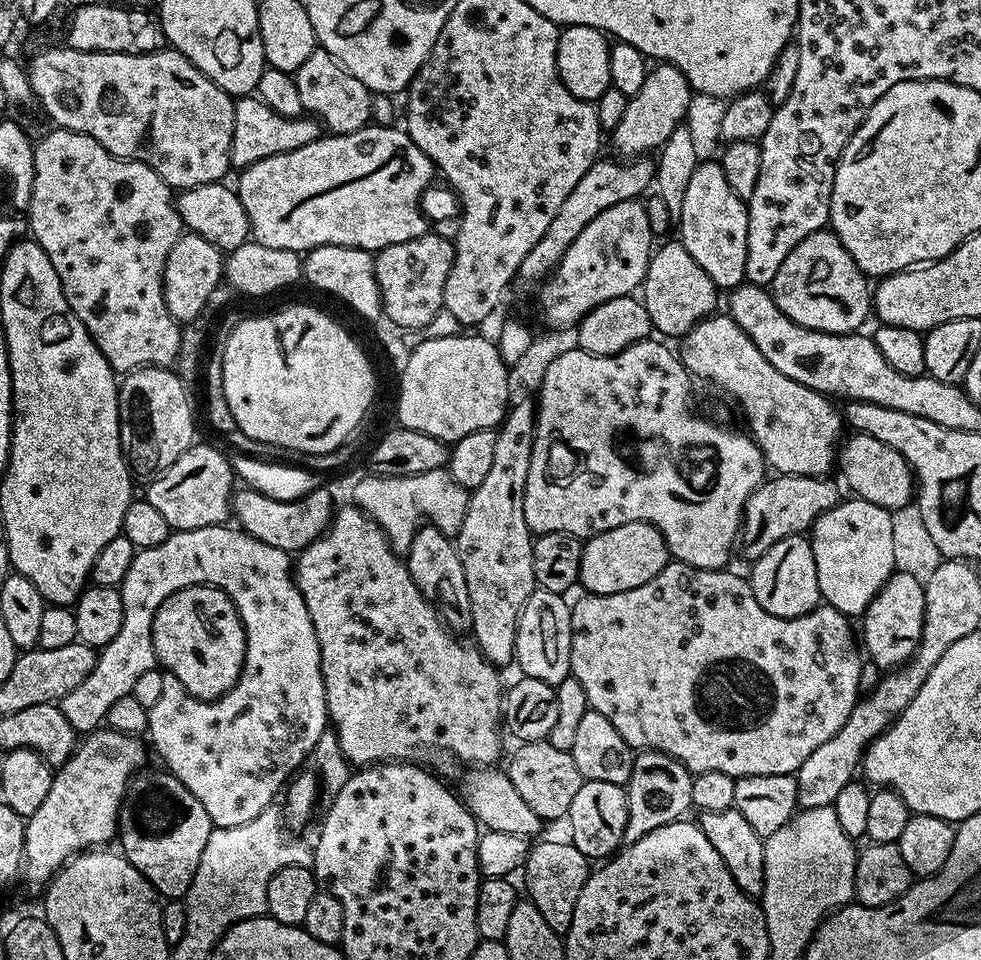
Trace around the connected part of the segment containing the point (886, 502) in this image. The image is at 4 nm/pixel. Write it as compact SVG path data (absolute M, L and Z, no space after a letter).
M856 432L852 437L845 439L838 448L838 472L844 475L844 480L848 483L848 488L853 497L865 500L866 502L874 502L874 506L882 506L889 510L897 510L896 508L904 508L907 504L911 505L914 500L916 490L916 477L912 474L912 467L906 462L906 458L902 458L902 454L898 454L898 450L894 450L894 446L886 446L886 442L878 442L878 438L870 438L870 434L865 432Z

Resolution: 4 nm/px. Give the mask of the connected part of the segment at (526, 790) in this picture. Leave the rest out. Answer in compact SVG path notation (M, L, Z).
M548 739L523 742L517 748L520 749L509 758L506 765L510 782L514 782L514 790L518 790L526 806L530 806L530 810L534 810L540 820L563 821L570 810L570 802L574 802L574 797L585 781L578 766L574 766L571 752L550 746Z

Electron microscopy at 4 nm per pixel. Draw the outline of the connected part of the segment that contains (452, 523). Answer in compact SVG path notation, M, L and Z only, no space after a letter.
M444 468L413 476L367 475L356 484L355 507L362 509L388 535L397 554L407 553L414 534L425 522L452 538L462 526L462 518L466 518L469 489L458 486Z

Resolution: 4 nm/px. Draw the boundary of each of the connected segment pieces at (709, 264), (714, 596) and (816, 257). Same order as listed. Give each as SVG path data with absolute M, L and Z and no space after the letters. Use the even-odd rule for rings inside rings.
M719 162L697 163L690 183L686 185L678 223L679 243L684 244L686 250L690 250L690 258L710 274L717 289L731 290L745 283L748 206L734 194L734 190L730 190L730 182L726 182L726 174Z
M669 562L662 571L654 574L654 578L650 578L650 582L642 582L642 586L634 586L634 590L622 590L622 594L581 595L581 600L571 605L570 674L578 682L582 682L589 709L602 714L602 718L607 718L610 726L614 726L614 730L622 734L628 747L633 750L665 752L675 760L682 761L693 774L718 770L737 778L762 774L790 776L799 770L806 758L810 758L810 754L814 754L814 750L818 750L818 746L822 746L822 742L830 742L830 738L834 738L834 734L842 730L842 722L850 718L850 710L854 710L861 695L861 653L858 651L857 637L856 640L852 637L853 621L827 606L817 606L814 611L798 618L778 618L758 606L758 598L754 598L751 583L745 577L743 580L728 571Z
M831 230L815 232L810 234L810 238L802 238L802 242L798 242L798 246L794 246L790 254L786 254L786 262L782 262L778 274L774 274L770 291L778 310L782 310L782 314L786 314L786 318L790 318L798 326L839 336L843 332L863 329L864 319L873 311L869 277L856 265L854 258L850 258L846 246L842 246L836 233Z

